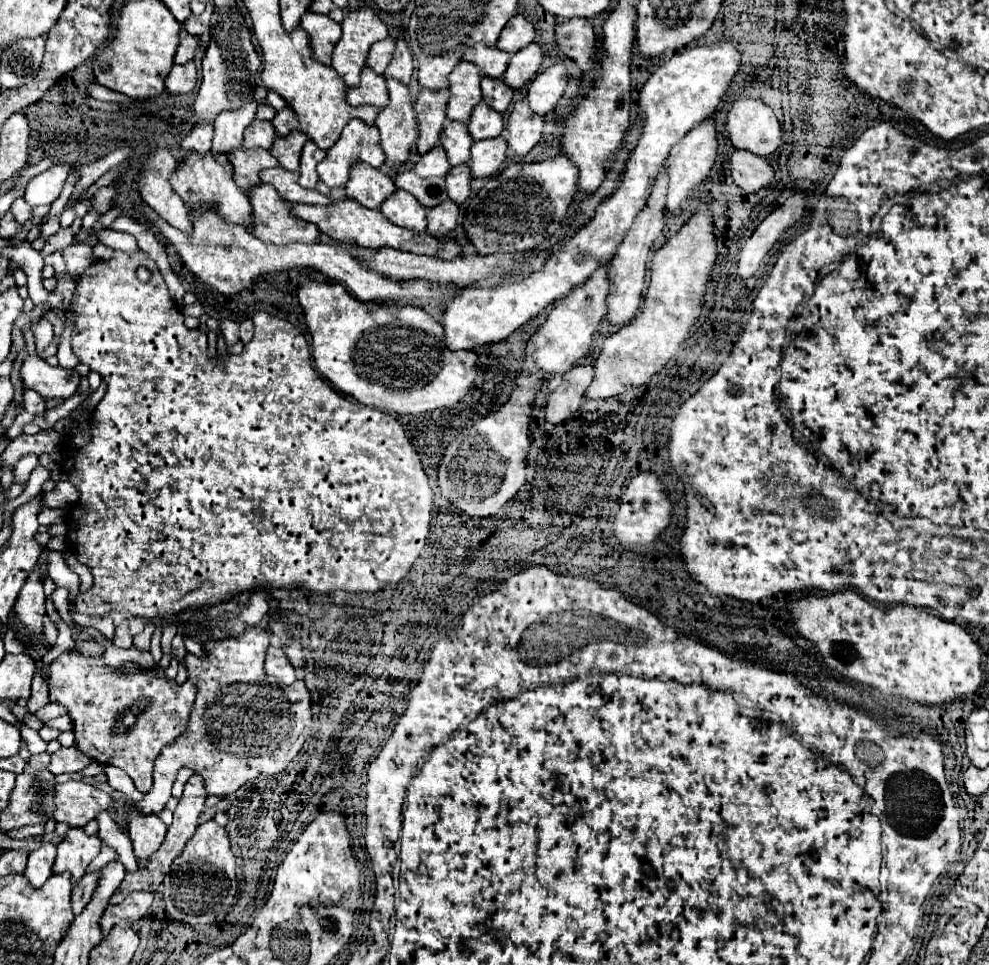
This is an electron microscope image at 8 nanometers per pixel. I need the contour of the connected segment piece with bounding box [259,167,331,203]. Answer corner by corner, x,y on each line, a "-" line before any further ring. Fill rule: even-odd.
271,167
271,169
263,169
259,173
259,179
263,183
273,185
279,191
279,195
289,203
331,203
329,197
321,195
315,189
303,189
297,183
299,181
299,173
297,171

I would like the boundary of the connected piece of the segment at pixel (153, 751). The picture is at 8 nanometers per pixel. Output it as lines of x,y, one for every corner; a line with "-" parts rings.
77,653
61,655
49,667
49,701
59,703
67,709
73,721
75,749
103,765
115,765
123,769
143,795
149,793
153,785
153,761
167,743
175,741
187,729
196,692
193,683
185,681
183,685
177,685
175,681
165,681
151,669
141,669
133,677
125,679
115,675
115,667
103,667
101,659
87,661

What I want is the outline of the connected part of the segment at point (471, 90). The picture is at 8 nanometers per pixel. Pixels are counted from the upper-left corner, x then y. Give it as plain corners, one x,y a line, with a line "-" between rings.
461,61
449,73
449,91
451,91
451,99
447,103
449,121
463,121
463,123
469,121
473,107
481,101
479,81
481,81
479,69
475,65
469,65
467,61

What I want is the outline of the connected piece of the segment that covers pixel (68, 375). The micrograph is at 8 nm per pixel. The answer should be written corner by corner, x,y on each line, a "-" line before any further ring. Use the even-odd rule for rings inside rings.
25,355
21,365
21,377
25,387
37,391
45,399
71,397
81,381
81,375
71,369
51,367
37,355

